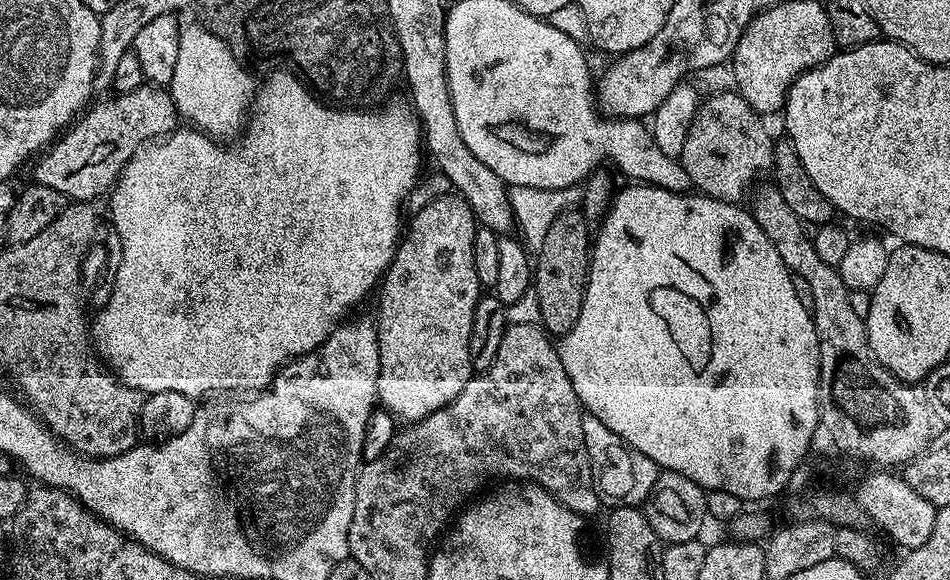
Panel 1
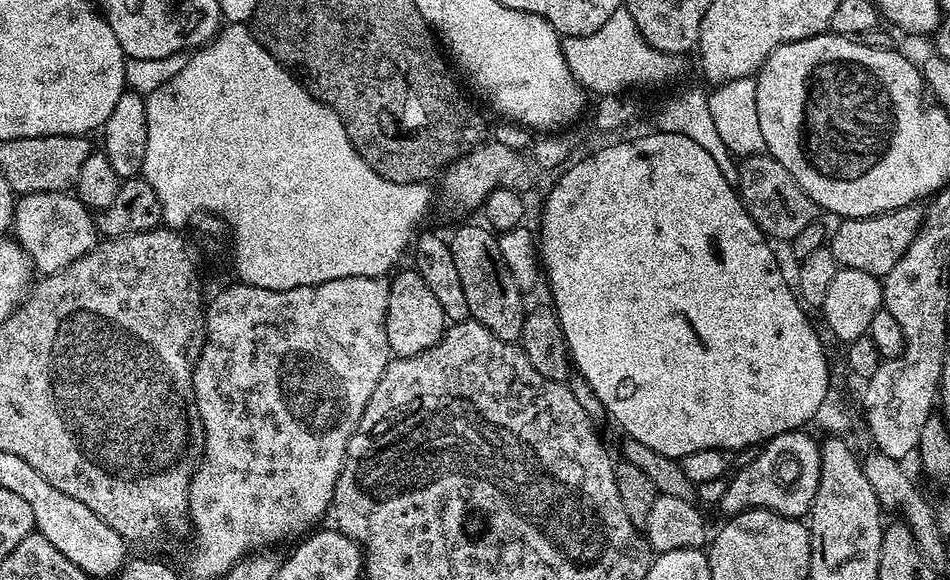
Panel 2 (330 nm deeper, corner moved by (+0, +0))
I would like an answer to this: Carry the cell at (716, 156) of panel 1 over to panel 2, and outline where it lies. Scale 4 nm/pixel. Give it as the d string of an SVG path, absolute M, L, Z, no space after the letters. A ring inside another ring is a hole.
M759 154L743 157L736 170L734 187L740 193L740 200L744 203L744 208L750 214L752 221L760 227L765 236L773 241L791 242L798 234L802 234L802 230L806 230L806 226L817 223L816 203L806 195L802 186L798 186L798 182L794 182L790 170L786 170L786 166L782 166L782 162L778 162L773 156Z

